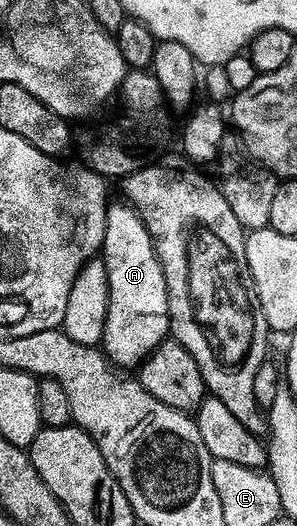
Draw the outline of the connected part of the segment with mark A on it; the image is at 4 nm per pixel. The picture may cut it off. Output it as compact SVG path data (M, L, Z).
M123 201L118 202L112 202L108 206L107 228L101 252L101 260L108 271L109 285L108 317L105 321L101 350L116 368L132 367L135 369L144 363L162 343L166 343L171 335L169 289L165 285L165 273L161 269L161 261L157 257L153 237L149 237L149 229L145 229L134 207Z

